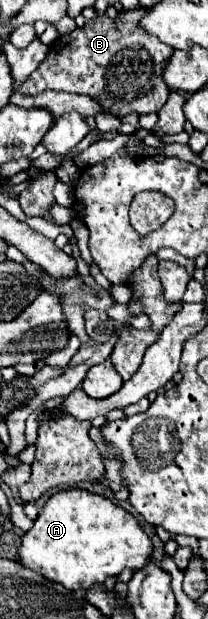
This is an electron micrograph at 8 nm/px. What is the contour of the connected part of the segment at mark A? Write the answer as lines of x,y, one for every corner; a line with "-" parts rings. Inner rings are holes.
66,489
46,501
32,529
22,535
16,559
50,581
76,591
104,583
108,577
122,573
122,569
140,569
150,553
148,535
128,511
86,489

